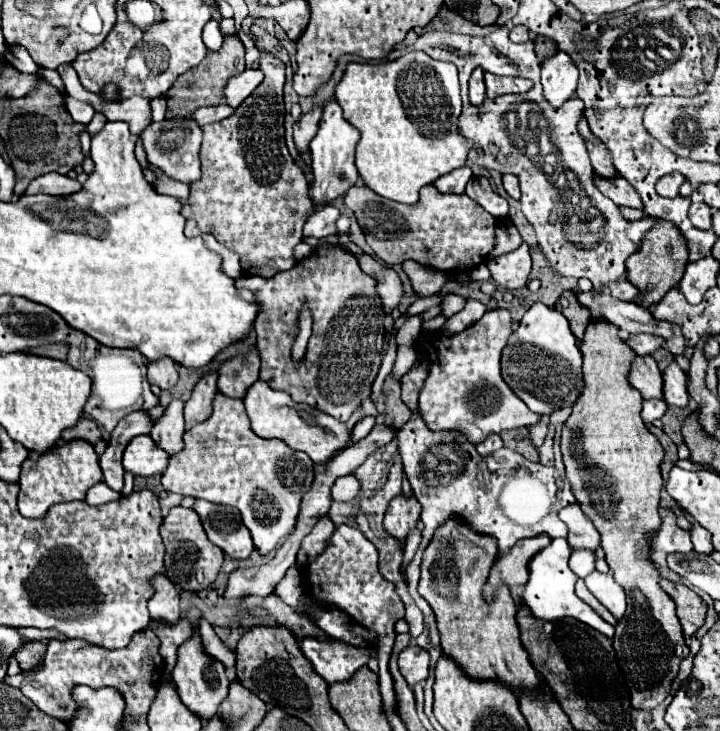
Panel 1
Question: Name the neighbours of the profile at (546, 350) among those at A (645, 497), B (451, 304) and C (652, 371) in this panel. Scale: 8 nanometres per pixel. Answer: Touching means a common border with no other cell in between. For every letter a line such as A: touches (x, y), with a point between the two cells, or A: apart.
A: touches (582, 375)
B: apart
C: apart

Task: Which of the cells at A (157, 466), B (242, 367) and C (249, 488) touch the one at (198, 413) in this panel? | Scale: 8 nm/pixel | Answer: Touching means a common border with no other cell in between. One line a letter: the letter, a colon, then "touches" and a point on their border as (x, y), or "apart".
A: apart
B: touches (217, 381)
C: touches (207, 414)

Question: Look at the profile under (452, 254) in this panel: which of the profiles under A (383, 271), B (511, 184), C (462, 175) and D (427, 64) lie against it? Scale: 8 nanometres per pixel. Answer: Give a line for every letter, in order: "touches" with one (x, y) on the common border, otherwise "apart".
A: touches (380, 260)
B: apart
C: touches (446, 192)
D: touches (397, 200)

